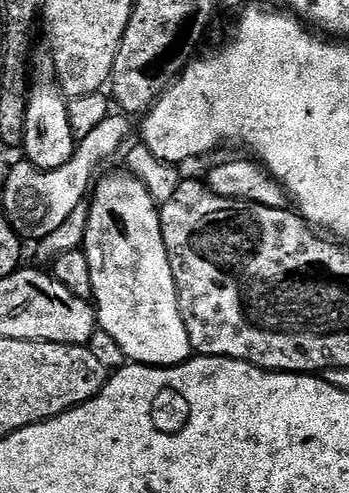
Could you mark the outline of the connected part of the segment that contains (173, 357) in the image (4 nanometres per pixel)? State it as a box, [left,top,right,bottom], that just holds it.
[81,171,193,367]

